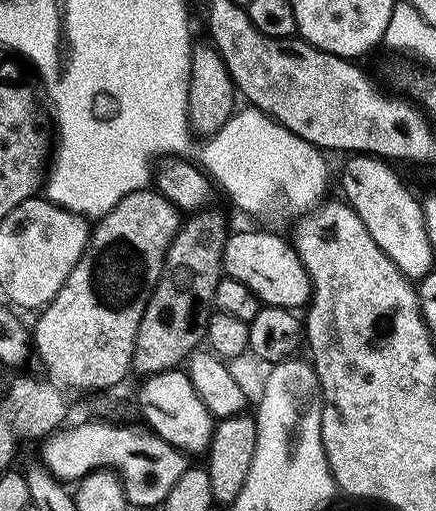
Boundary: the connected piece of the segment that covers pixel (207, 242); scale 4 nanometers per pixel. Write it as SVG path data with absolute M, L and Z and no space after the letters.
M190 213L171 240L161 279L149 298L143 320L139 320L131 367L134 375L176 370L202 345L215 288L223 277L221 261L227 237L224 216L209 213Z

